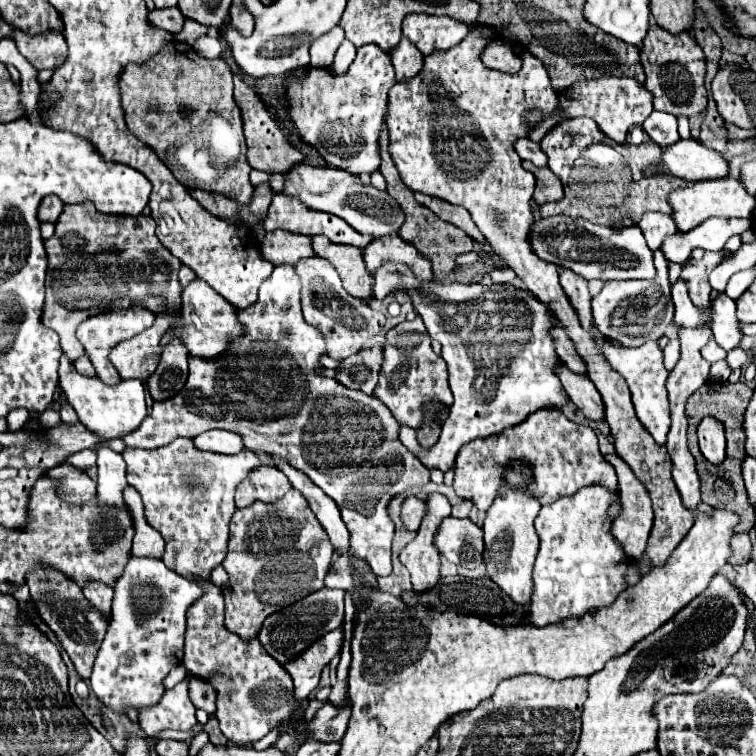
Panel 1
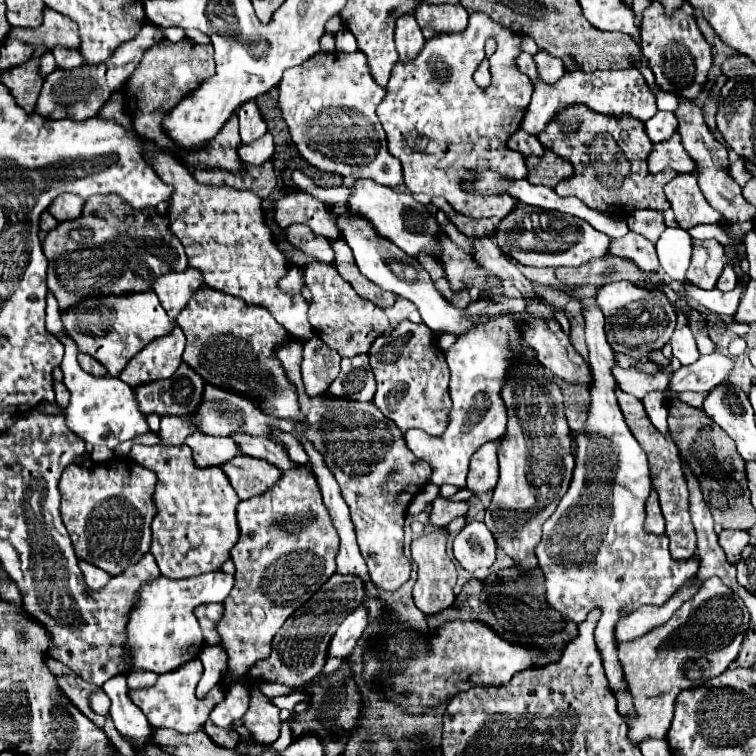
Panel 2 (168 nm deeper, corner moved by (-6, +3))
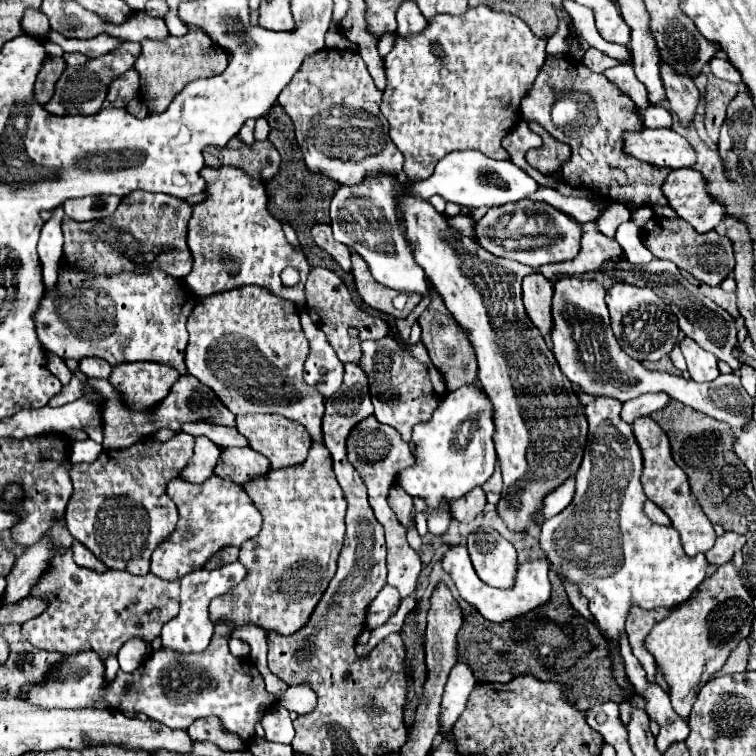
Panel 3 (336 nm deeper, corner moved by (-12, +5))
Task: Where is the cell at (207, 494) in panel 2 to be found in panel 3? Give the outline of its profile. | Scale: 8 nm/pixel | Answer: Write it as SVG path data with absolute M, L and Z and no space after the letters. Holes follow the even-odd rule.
M212 476L202 484L188 484L180 478L168 484L168 494L176 502L180 520L172 536L162 542L152 554L152 574L164 580L178 580L192 570L204 566L204 562L224 546L240 546L254 538L262 528L260 510L248 500L242 486L230 480Z

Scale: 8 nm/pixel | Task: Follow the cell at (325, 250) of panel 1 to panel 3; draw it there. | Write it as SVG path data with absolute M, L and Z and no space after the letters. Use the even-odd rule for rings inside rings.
M352 254L352 274L354 274L354 284L356 284L356 290L358 294L362 296L362 300L370 306L370 308L376 308L378 312L384 312L384 314L390 314L394 318L406 318L416 306L418 302L422 300L422 296L416 296L416 294L408 294L408 304L404 308L404 312L398 312L394 308L394 298L400 294L392 288L384 288L382 284L376 284L376 280L372 280L372 274L368 272L368 264L364 264L364 260L360 260L360 254Z

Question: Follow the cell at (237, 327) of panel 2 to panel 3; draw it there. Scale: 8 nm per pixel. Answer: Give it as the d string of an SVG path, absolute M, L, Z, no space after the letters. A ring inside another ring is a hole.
M244 286L232 292L220 292L218 296L200 298L196 308L188 318L190 342L186 348L188 372L198 378L204 386L212 388L218 400L234 414L254 414L270 412L282 414L290 420L304 424L314 442L322 442L322 416L324 416L324 396L316 388L304 382L304 360L308 358L308 340L300 328L300 316L296 304L278 298L266 288Z

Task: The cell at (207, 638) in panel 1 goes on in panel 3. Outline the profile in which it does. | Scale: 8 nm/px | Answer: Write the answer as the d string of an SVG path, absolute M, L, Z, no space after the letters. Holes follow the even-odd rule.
M272 706L264 718L262 718L262 728L266 730L266 740L270 742L280 742L280 744L290 744L294 738L294 728L292 720L288 716L288 710L282 706Z

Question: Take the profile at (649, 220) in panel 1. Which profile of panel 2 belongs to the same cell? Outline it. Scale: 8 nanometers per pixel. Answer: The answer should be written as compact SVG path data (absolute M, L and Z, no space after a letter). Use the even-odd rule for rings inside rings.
M634 210L628 216L628 226L632 232L648 238L652 244L658 242L662 230L666 228L662 212L658 210Z

